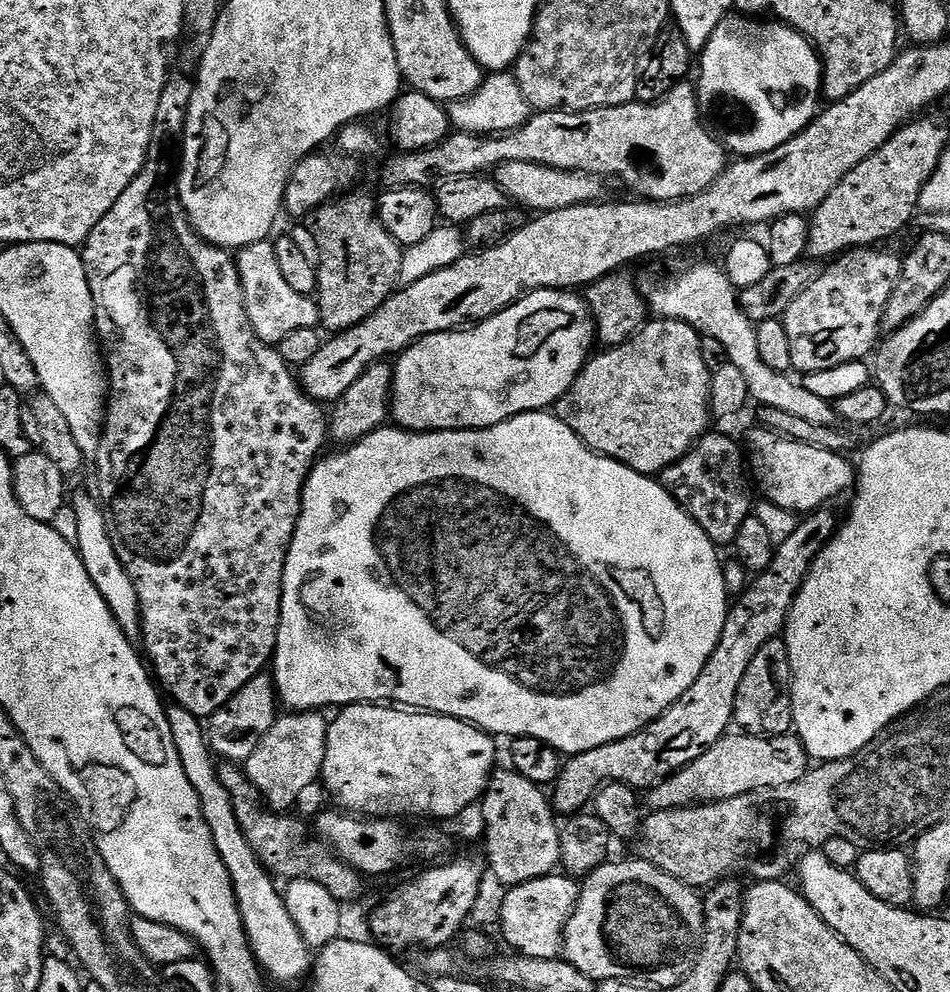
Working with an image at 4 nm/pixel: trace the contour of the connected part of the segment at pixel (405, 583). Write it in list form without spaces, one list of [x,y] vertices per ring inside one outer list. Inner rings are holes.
[[[551,411],[523,412],[510,420],[504,420],[493,428],[465,428],[459,432],[409,432],[399,426],[381,426],[371,432],[365,440],[336,450],[333,456],[325,455],[312,469],[308,481],[304,483],[304,493],[300,503],[300,517],[298,526],[294,530],[294,538],[290,542],[290,550],[284,567],[284,593],[282,594],[282,610],[280,611],[280,625],[278,626],[278,642],[276,643],[276,655],[270,664],[270,672],[274,677],[276,695],[285,709],[294,712],[311,712],[313,710],[335,709],[337,706],[349,704],[379,704],[391,702],[396,706],[403,706],[408,710],[427,710],[442,716],[453,716],[459,720],[467,720],[469,724],[475,724],[483,732],[493,737],[529,736],[546,742],[555,752],[571,758],[579,752],[594,750],[598,746],[606,746],[615,740],[626,738],[638,730],[642,730],[650,722],[654,722],[671,706],[698,682],[698,674],[706,666],[710,654],[718,646],[722,638],[724,623],[728,617],[730,607],[730,593],[724,581],[722,559],[718,553],[717,545],[702,530],[702,526],[689,516],[685,508],[675,500],[662,487],[659,479],[643,476],[617,460],[611,460],[593,452],[586,447]]]

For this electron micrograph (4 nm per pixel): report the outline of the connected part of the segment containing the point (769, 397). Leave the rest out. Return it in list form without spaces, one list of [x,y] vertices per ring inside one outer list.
[[[696,264],[693,268],[686,269],[681,276],[672,276],[669,280],[658,281],[653,286],[652,293],[647,293],[646,300],[650,305],[651,311],[657,317],[666,320],[681,320],[689,324],[701,336],[718,338],[718,342],[722,342],[722,346],[726,346],[728,363],[738,366],[738,370],[742,370],[742,374],[746,378],[749,397],[755,403],[757,400],[757,405],[760,408],[783,410],[785,414],[791,414],[794,418],[802,418],[806,422],[813,424],[813,426],[833,426],[837,423],[838,417],[833,401],[826,398],[818,398],[818,394],[810,394],[810,390],[806,390],[804,383],[797,379],[795,375],[787,372],[775,372],[770,370],[770,366],[766,366],[766,362],[762,360],[762,353],[758,350],[756,325],[753,324],[750,318],[746,318],[746,314],[740,309],[738,289],[730,283],[723,267],[716,265],[715,268],[712,264]]]

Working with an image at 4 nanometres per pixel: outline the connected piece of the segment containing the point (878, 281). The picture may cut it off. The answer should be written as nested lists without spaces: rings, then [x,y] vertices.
[[[860,250],[847,258],[837,259],[828,266],[833,268],[825,267],[819,278],[809,288],[802,290],[802,294],[798,294],[798,298],[794,298],[794,302],[790,302],[790,306],[784,311],[782,319],[786,326],[786,335],[790,337],[790,358],[797,373],[830,370],[834,366],[849,364],[855,360],[863,361],[873,355],[882,336],[884,311],[902,271],[899,255],[896,257],[888,252],[876,251],[880,250]]]

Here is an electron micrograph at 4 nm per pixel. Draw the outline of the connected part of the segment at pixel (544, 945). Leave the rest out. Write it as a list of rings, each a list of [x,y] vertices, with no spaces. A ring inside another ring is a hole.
[[[553,874],[534,878],[530,882],[513,884],[507,889],[504,901],[500,904],[500,932],[513,953],[530,958],[555,960],[564,950],[564,931],[576,909],[576,899],[580,896],[580,884],[567,874]]]

